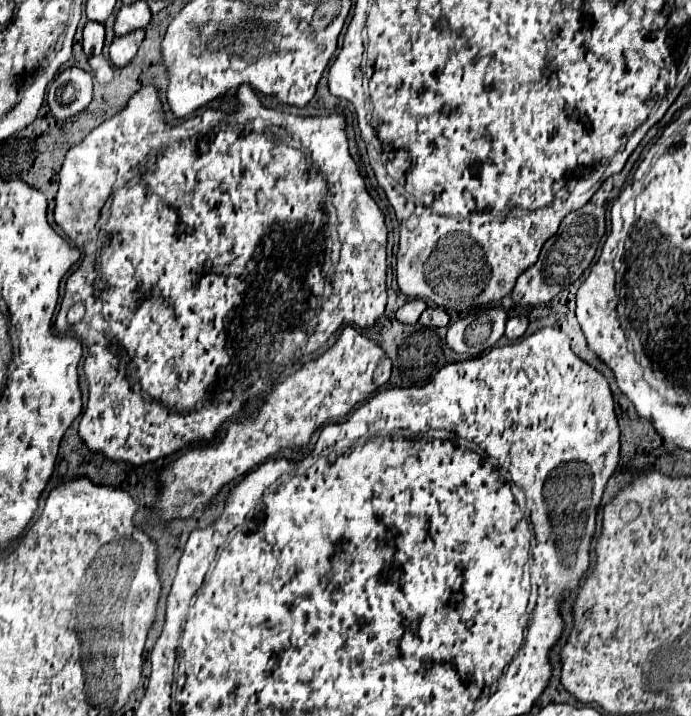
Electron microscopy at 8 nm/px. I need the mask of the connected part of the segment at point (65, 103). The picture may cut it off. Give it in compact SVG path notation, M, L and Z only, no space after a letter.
M81 67L63 69L47 91L47 103L55 119L69 119L81 113L91 103L91 97L93 77Z

